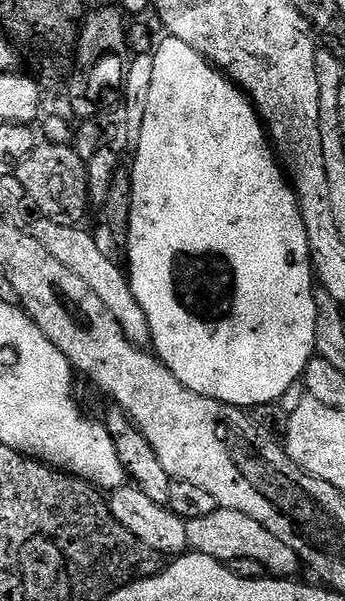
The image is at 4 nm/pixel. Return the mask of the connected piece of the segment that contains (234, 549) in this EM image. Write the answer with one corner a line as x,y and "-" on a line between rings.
218,507
215,513
207,513
207,517
195,517
188,520
185,528
187,529
187,541
196,554
218,559
223,564
227,565
231,560
239,557
251,557
255,561
259,561
259,565
263,565
266,572
273,577
293,577
298,574
297,570
302,570
303,564
301,558
295,553
295,549
291,549
291,545
287,545
284,541
279,541
279,537
275,537
275,533
263,529
263,525
259,525
259,521
247,517
247,513

